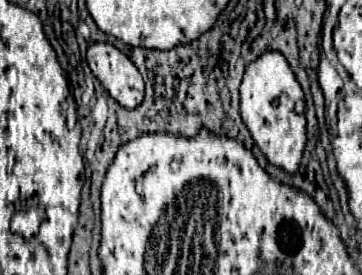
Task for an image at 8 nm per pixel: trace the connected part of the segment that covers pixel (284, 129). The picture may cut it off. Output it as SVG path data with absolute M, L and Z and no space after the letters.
M267 52L251 62L241 82L241 118L251 132L253 142L269 160L269 164L295 174L305 148L305 116L293 112L295 102L303 98L301 86L297 84L287 60L279 52Z

